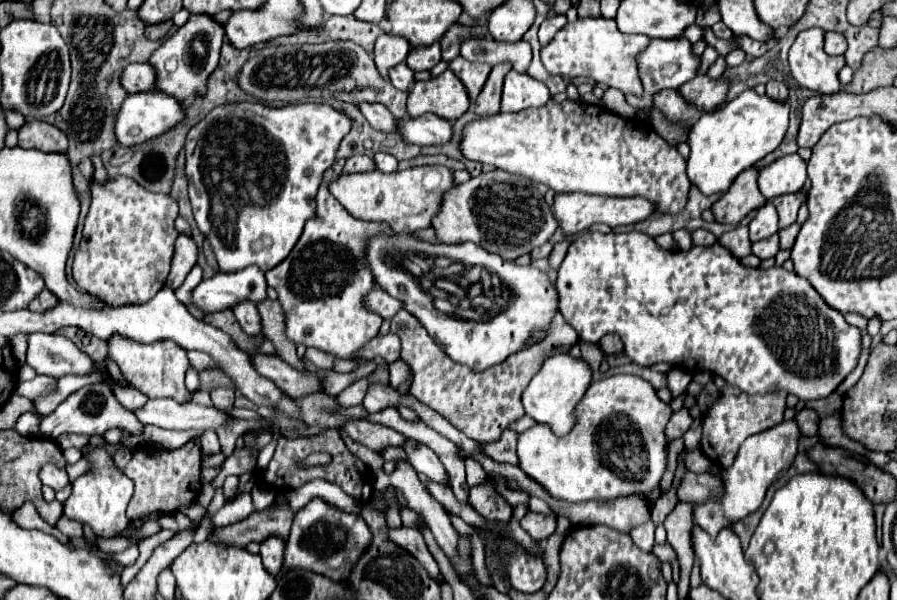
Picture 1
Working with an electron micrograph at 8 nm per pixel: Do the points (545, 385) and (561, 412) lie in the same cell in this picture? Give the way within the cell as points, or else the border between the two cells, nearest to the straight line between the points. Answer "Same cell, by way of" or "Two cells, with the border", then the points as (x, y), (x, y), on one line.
Same cell, by way of (548, 399)

